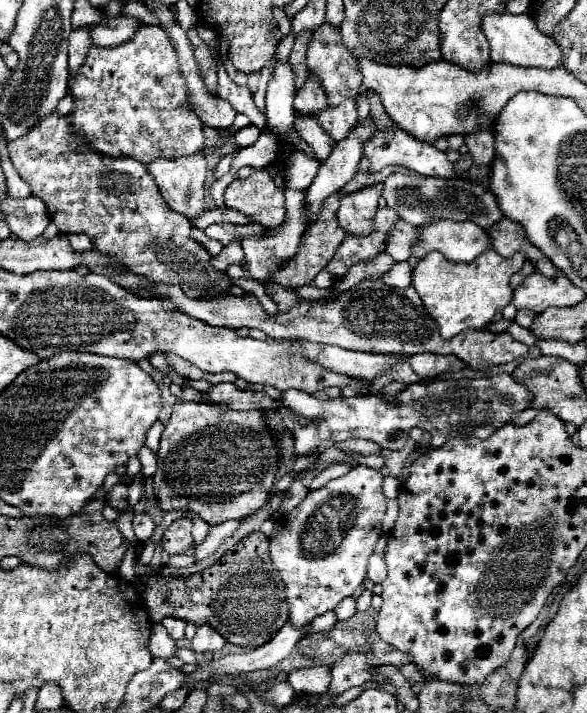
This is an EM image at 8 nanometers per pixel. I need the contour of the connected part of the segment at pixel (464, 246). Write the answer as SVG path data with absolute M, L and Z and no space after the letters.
M437 221L429 229L421 229L421 245L413 255L423 259L431 251L439 251L447 261L471 263L481 253L491 249L491 239L485 229L471 221Z

